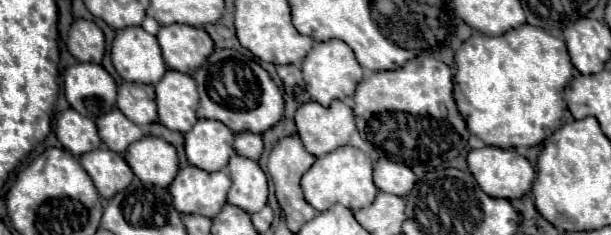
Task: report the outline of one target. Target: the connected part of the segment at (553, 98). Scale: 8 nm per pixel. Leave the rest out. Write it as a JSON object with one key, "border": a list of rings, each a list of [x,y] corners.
{"border":[[[520,26],[502,36],[476,34],[456,52],[454,98],[472,134],[496,148],[536,146],[560,126],[562,92],[572,80],[566,44],[536,26]]]}

